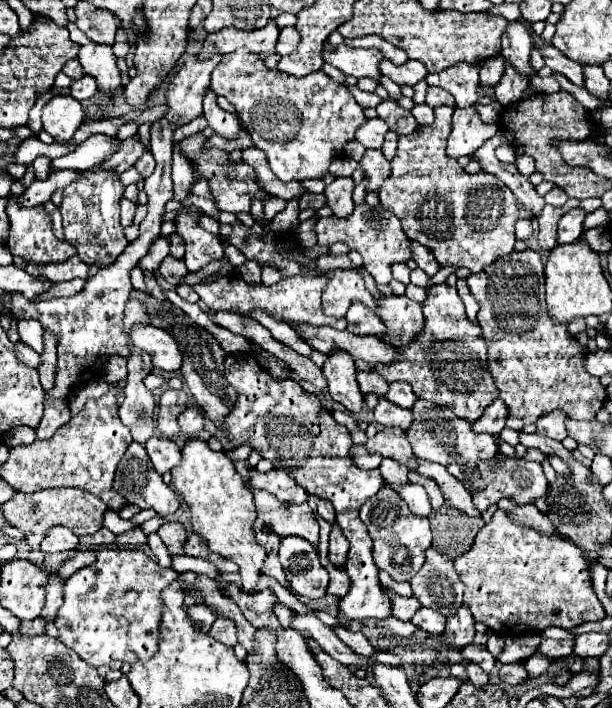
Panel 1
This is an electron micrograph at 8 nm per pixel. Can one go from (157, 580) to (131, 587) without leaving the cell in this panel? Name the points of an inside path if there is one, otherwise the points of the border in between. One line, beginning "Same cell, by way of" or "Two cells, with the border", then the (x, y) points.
Same cell, by way of (144, 577)

